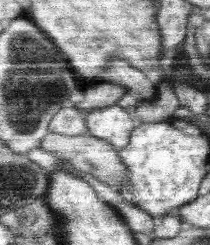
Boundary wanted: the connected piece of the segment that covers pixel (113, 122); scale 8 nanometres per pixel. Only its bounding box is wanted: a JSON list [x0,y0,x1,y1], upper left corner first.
[84,104,134,150]

